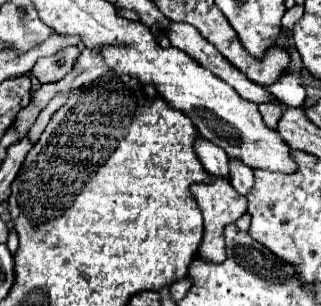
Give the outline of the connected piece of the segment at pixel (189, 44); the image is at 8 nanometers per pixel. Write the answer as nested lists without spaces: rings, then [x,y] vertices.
[[[172,21],[164,35],[168,37],[170,45],[184,51],[186,55],[190,55],[196,63],[200,63],[202,67],[210,69],[216,77],[220,77],[222,81],[226,81],[228,85],[232,85],[244,99],[252,101],[252,103],[268,103],[268,99],[272,99],[266,89],[262,85],[252,83],[250,79],[246,79],[240,71],[236,71],[236,67],[232,67],[222,55],[220,51],[216,51],[216,47],[212,47],[212,43],[208,43],[198,31],[196,27],[188,25],[188,23],[176,23]]]

